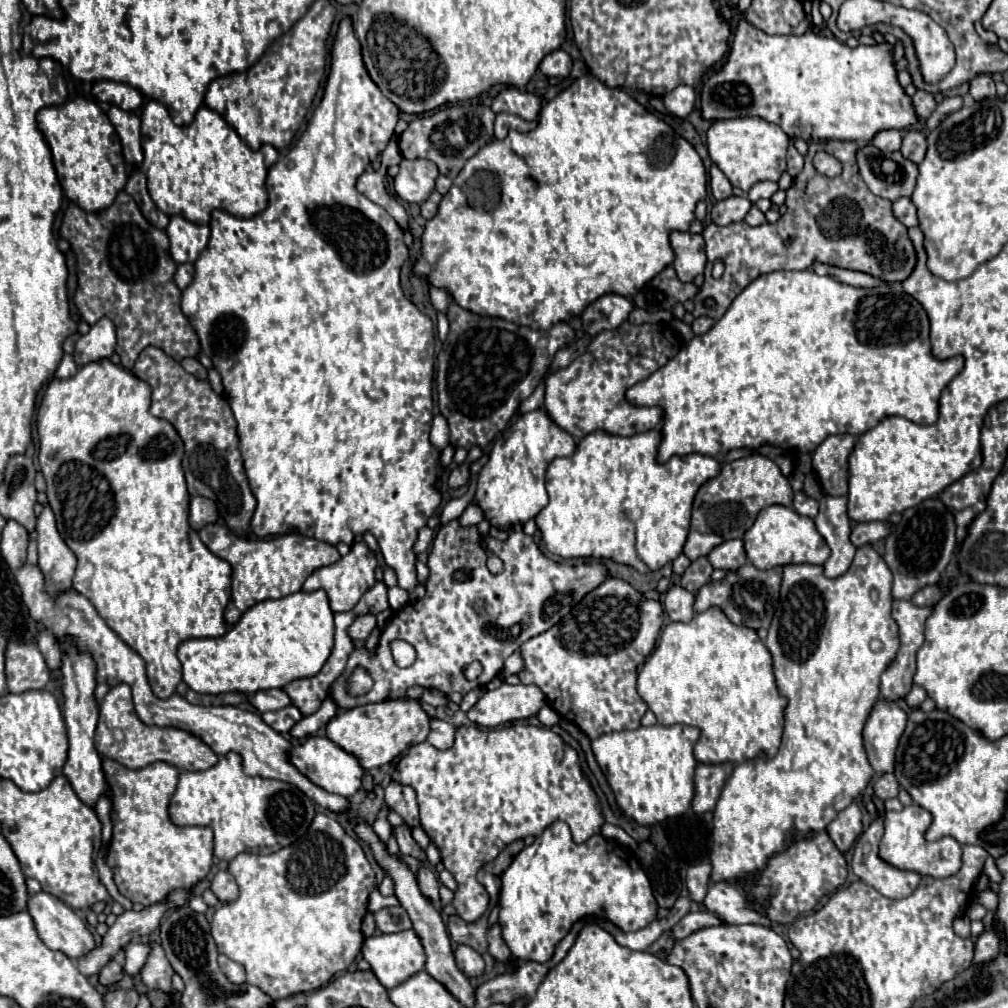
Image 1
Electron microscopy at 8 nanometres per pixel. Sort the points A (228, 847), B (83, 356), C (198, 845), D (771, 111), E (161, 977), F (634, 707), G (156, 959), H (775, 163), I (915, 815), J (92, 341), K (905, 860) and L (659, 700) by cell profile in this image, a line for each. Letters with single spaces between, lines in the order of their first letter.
A
B J
C
D
E G
F
H
I K
L

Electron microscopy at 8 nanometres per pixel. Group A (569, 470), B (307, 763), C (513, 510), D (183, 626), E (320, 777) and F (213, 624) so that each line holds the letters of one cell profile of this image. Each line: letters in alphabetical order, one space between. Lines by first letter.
A
B E
C
D F

